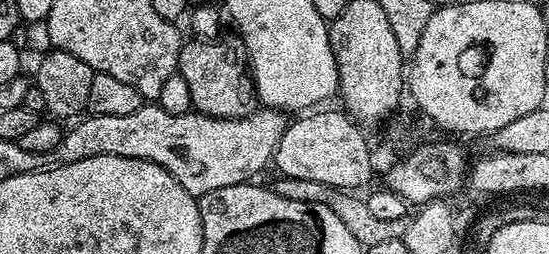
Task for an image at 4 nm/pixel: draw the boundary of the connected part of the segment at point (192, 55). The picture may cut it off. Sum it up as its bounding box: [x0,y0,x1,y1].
[177,41,255,118]

